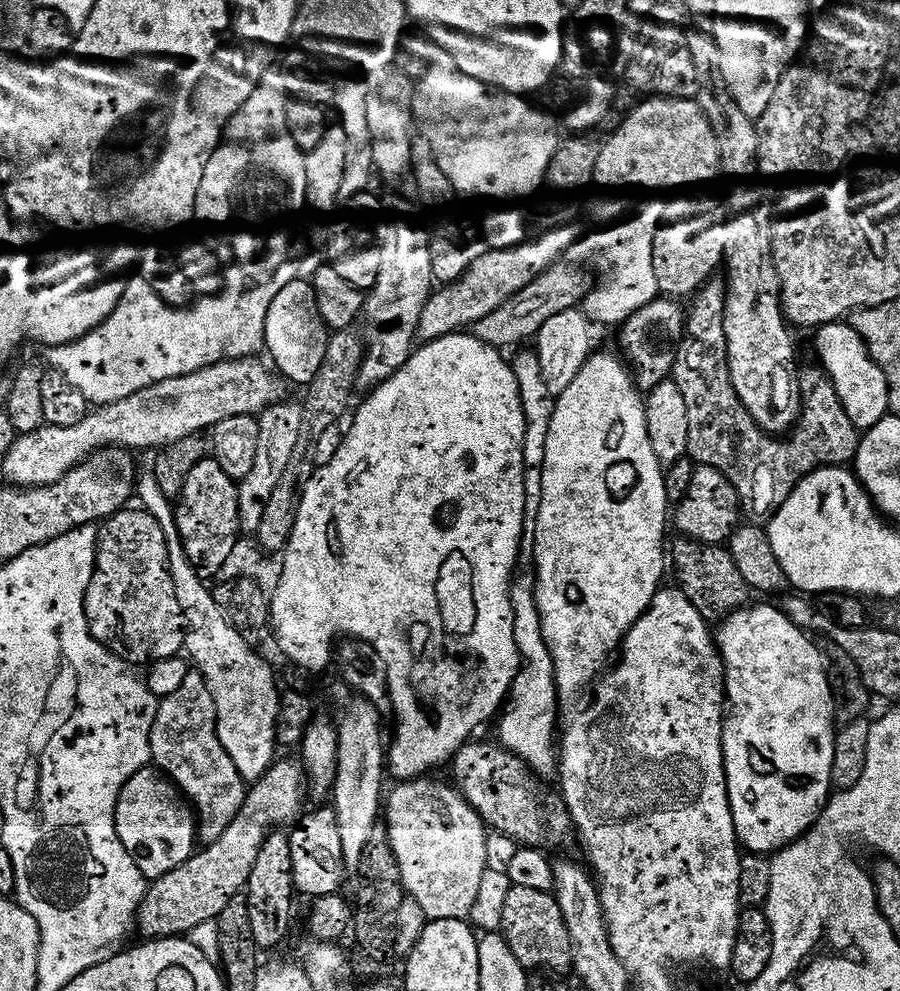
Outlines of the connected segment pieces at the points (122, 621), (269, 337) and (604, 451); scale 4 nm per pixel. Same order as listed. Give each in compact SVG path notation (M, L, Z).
M121 510L99 525L96 538L96 569L84 596L84 609L92 637L114 655L133 666L148 666L153 661L179 657L186 648L186 625L182 606L174 594L170 578L168 543L162 526L143 510Z
M307 279L285 283L274 302L270 302L264 331L264 348L272 355L271 363L275 371L285 381L293 380L301 386L311 384L318 370L322 370L329 337L330 329L320 317L316 291L312 289L311 283Z
M599 352L588 357L578 378L570 382L570 386L561 396L555 397L556 409L548 420L548 437L544 440L544 465L540 468L540 513L536 516L536 568L534 567L536 601L542 618L542 634L554 662L556 690L565 705L578 703L584 695L587 697L593 685L605 675L606 669L621 651L626 634L636 625L638 618L642 618L642 614L646 614L646 610L651 608L657 592L661 591L660 579L664 576L664 564L666 568L664 527L667 524L669 527L670 524L670 497L664 485L665 469L658 462L658 458L654 458L654 446L650 446L650 434L644 413L646 400L641 389L636 387L627 363L612 352Z

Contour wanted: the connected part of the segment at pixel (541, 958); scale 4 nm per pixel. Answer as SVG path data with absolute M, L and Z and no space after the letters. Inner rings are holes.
M526 886L509 887L500 908L500 928L504 940L514 950L514 958L525 970L549 968L564 972L573 967L574 949L568 923L564 921L557 897L552 892L529 890Z

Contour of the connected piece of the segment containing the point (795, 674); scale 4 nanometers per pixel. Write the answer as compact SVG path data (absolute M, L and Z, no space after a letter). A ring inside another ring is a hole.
M760 604L757 608L755 606L742 608L723 621L719 628L714 639L716 647L720 650L720 656L724 659L724 694L728 707L724 722L724 769L728 783L730 810L736 827L736 839L749 853L775 854L815 828L816 820L824 813L824 807L827 806L830 793L833 791L832 767L834 766L834 742L838 731L838 721L836 702L828 681L828 669L824 663L823 651L818 644L816 648L815 642L817 641L804 629L794 626L794 622L790 622L790 618L786 618L786 614L779 607L771 608L768 604Z

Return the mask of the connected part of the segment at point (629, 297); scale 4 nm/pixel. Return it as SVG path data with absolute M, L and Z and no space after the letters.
M653 199L645 203L631 218L615 226L605 227L608 228L605 232L596 232L585 238L584 248L592 255L592 264L600 275L596 288L594 284L596 308L587 309L586 312L593 325L622 326L638 310L642 310L661 295L658 278L654 278L654 238L660 225L664 223L667 209L667 201Z

